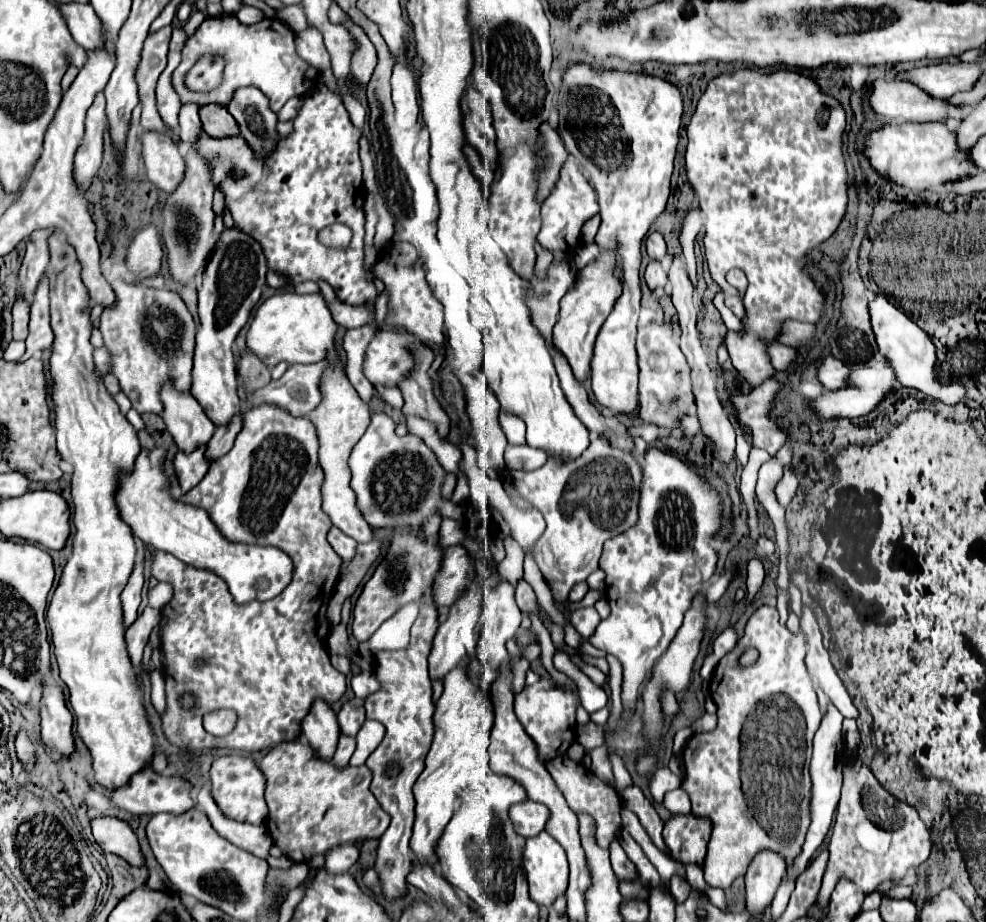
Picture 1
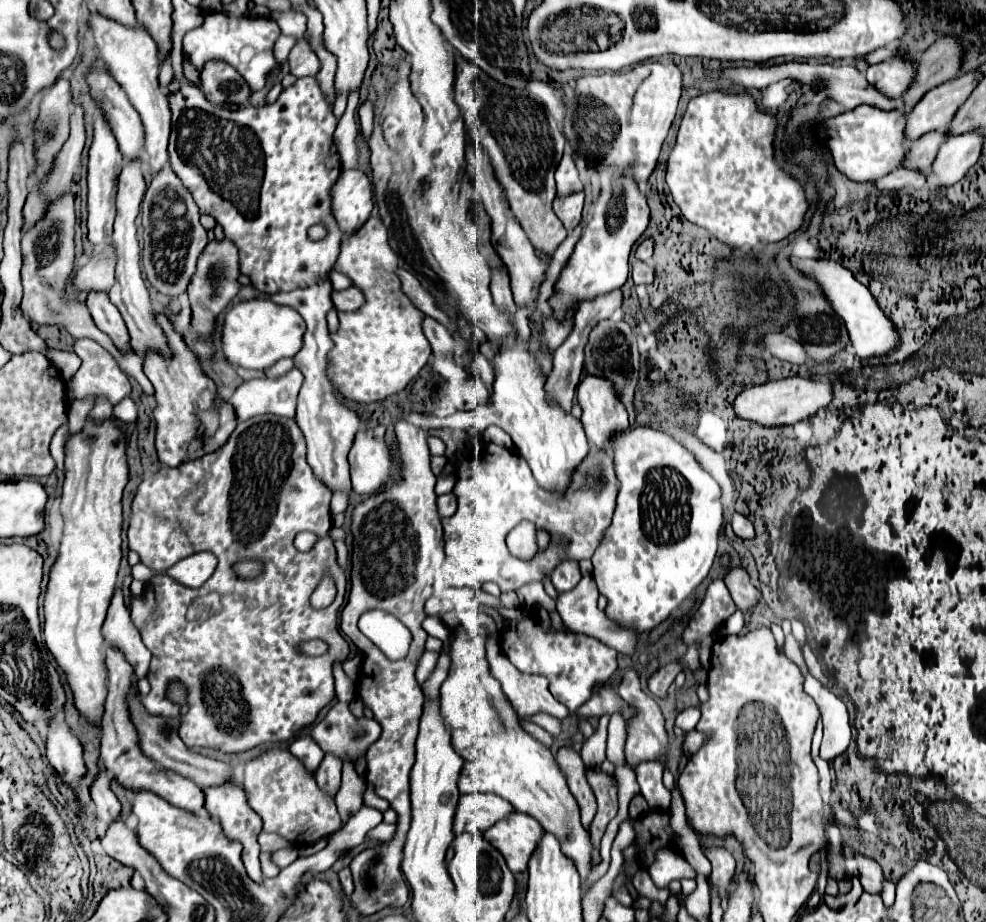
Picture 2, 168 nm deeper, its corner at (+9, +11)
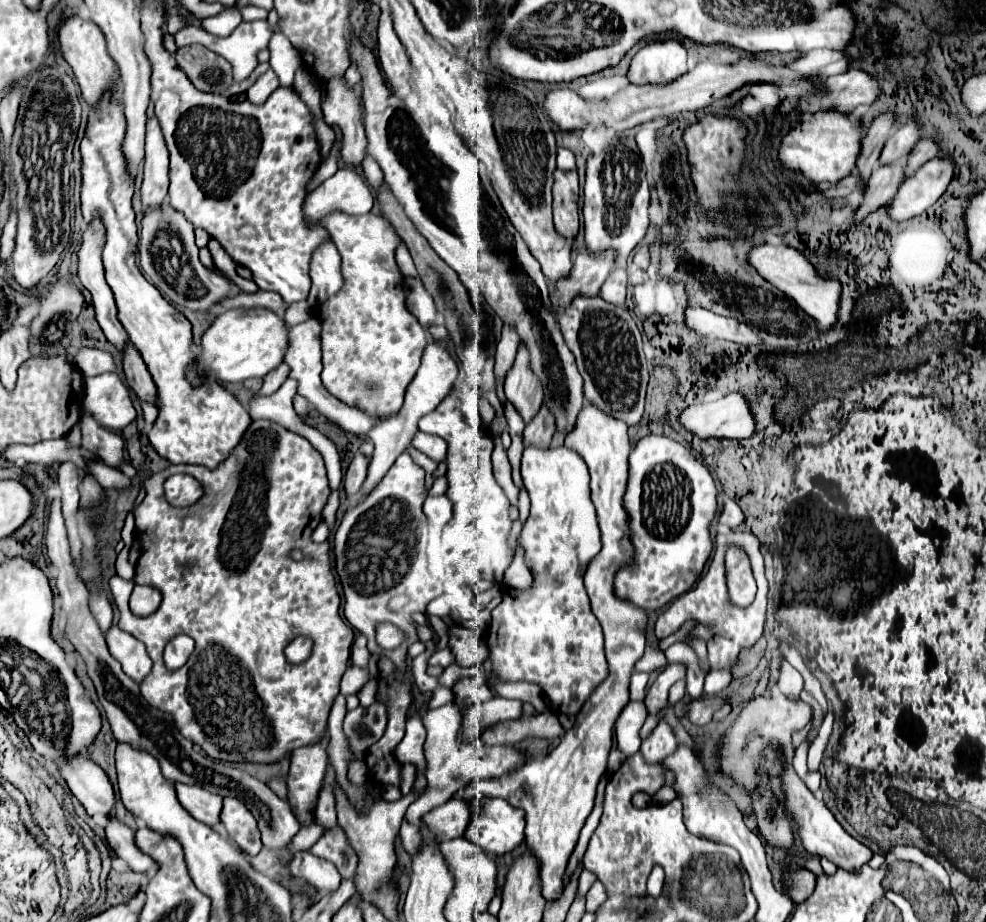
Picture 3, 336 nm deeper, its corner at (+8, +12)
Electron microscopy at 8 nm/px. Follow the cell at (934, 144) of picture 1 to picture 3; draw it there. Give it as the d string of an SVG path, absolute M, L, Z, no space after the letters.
M813 114L801 118L783 138L777 150L777 158L783 168L803 174L811 184L819 186L821 182L835 184L837 180L851 174L859 156L859 126L843 114Z

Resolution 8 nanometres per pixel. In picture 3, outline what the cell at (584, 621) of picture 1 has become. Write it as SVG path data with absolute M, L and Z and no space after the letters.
M647 646L643 658L637 662L637 666L634 667L637 672L655 672L655 670L661 670L665 668L669 662L665 658L665 654L655 648L655 646Z

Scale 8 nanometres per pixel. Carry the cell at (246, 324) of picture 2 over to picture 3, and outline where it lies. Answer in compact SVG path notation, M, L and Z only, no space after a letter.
M233 308L215 318L201 338L201 352L197 360L187 366L185 378L197 386L203 378L213 378L219 384L243 382L247 378L263 378L267 372L283 362L287 350L287 324L273 312L263 308L241 310Z

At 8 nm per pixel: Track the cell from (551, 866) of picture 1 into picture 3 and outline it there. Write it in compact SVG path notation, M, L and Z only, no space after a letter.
M477 798L465 838L491 854L505 854L525 838L525 814L503 798Z

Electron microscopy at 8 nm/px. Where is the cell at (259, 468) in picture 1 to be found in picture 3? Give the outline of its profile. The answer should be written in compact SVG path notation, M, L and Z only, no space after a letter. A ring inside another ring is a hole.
M253 420L249 430L245 432L241 444L233 450L233 454L217 470L209 470L209 468L203 468L203 466L191 466L191 464L169 466L169 468L149 476L145 480L145 490L147 490L147 496L139 504L139 508L135 510L135 528L137 528L135 534L139 536L139 542L141 542L141 556L139 556L139 560L135 564L135 574L133 574L133 578L129 582L109 582L109 590L111 590L113 602L115 602L115 606L121 612L119 628L129 632L137 640L141 640L147 646L149 658L153 660L153 670L151 670L149 678L145 678L145 682L141 684L143 698L149 702L149 706L171 714L175 726L179 728L179 732L185 738L189 738L193 744L201 746L201 750L209 758L221 760L221 762L227 762L227 764L239 764L239 762L275 764L275 762L281 762L285 758L285 754L293 752L295 748L319 744L323 740L325 732L327 732L327 718L329 718L331 706L335 702L335 696L339 694L339 682L341 682L343 672L347 670L349 656L351 656L351 644L353 644L353 638L355 638L355 634L349 628L349 624L345 624L345 620L339 616L341 598L336 588L336 580L331 574L331 566L329 566L331 546L328 541L317 544L311 540L313 530L321 522L321 510L323 510L323 506L327 502L327 496L331 492L329 484L327 484L327 472L325 472L325 464L323 464L321 454L311 446L311 442L307 438L283 428L281 424L271 422L271 420ZM179 472L191 474L205 488L203 498L195 506L175 508L163 496L163 482L169 476L179 474ZM293 548L299 548L305 554L305 558L301 562L295 562L295 560L291 560L287 556ZM135 584L155 586L163 594L161 606L153 614L149 614L145 618L139 618L135 614L131 614L131 610L129 610L129 596L131 596L131 590L133 590ZM179 634L191 636L195 640L195 650L193 650L193 654L189 656L189 660L187 660L187 664L183 668L179 668L175 672L169 672L165 668L165 664L163 664L163 650L165 650L165 644L173 636L179 636ZM297 636L307 636L307 638L313 640L311 656L307 658L307 662L301 662L299 666L287 662L285 652L283 652L285 646Z

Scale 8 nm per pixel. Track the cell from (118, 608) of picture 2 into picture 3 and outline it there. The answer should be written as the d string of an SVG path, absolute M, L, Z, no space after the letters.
M111 626L105 638L111 656L123 666L123 672L137 684L141 684L149 676L153 666L145 646L131 634L125 634L119 626Z

